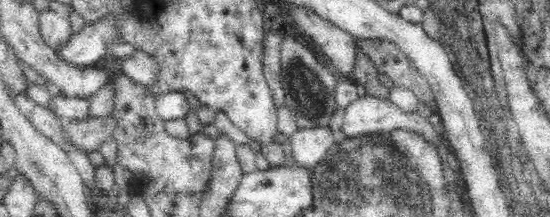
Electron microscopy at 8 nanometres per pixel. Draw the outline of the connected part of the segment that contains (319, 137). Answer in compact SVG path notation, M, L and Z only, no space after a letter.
M329 127L298 129L289 139L294 162L312 169L335 143Z

